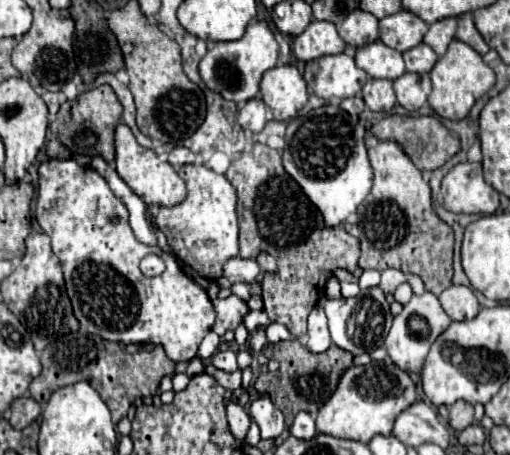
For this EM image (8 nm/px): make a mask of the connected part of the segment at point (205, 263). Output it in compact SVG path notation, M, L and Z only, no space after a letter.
M184 164L178 174L188 186L188 196L178 206L160 208L156 224L166 234L168 244L180 262L192 268L200 278L220 280L224 262L238 256L236 190L226 176L212 172L202 164Z

